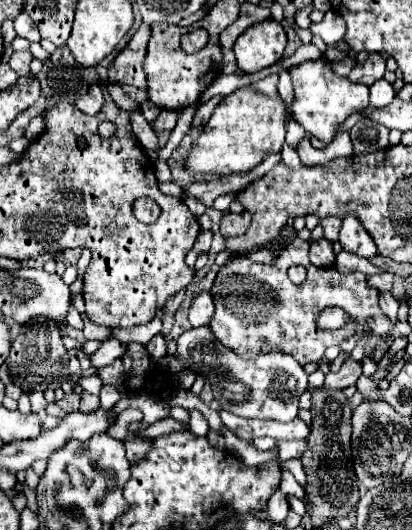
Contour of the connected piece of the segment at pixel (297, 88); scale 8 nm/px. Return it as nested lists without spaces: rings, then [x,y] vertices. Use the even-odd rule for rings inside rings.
[[[324,58],[316,62],[306,62],[300,66],[290,68],[294,87],[295,101],[292,104],[294,118],[304,126],[304,130],[318,138],[324,144],[330,144],[334,140],[334,134],[338,126],[354,112],[360,112],[368,106],[368,86],[352,84],[344,76],[338,76],[330,70],[330,66],[324,62]]]

